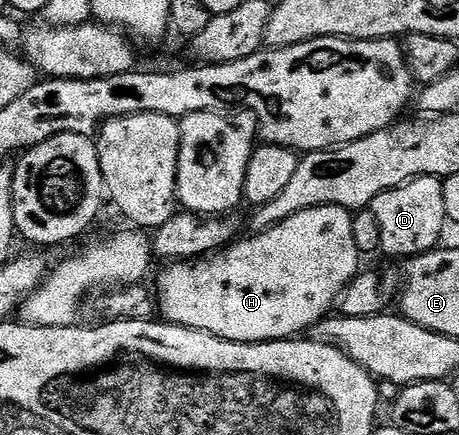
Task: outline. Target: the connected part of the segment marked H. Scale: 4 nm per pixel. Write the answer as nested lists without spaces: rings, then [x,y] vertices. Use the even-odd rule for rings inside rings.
[[[333,204],[307,208],[265,232],[245,235],[210,256],[164,266],[156,280],[154,300],[161,312],[159,315],[167,323],[209,332],[223,340],[243,344],[291,340],[315,328],[333,311],[338,294],[361,271],[360,260],[362,253],[354,246],[349,209]]]

